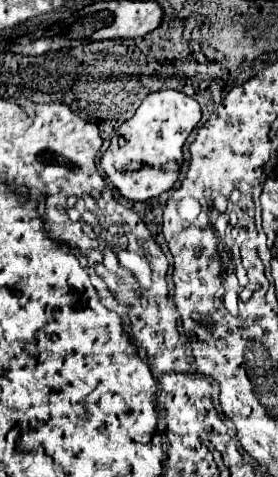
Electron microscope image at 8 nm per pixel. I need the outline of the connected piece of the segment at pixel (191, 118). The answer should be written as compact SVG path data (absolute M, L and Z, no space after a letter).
M162 90L148 94L138 112L120 126L108 150L100 158L99 166L109 185L131 202L146 202L170 190L180 174L184 162L184 144L190 132L200 122L200 104L178 92Z

